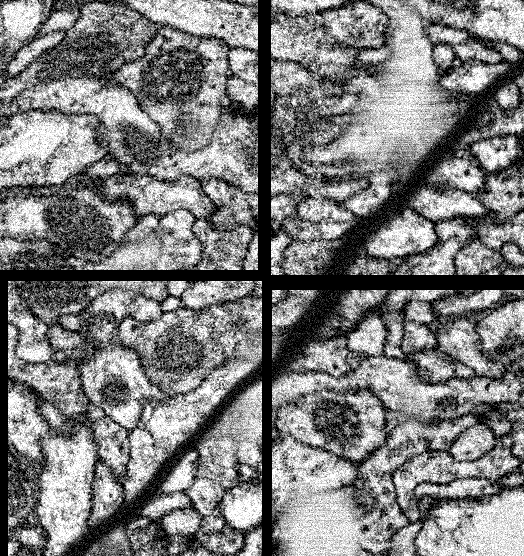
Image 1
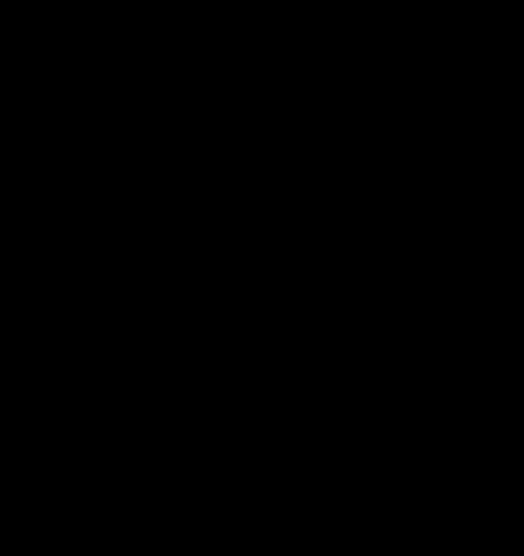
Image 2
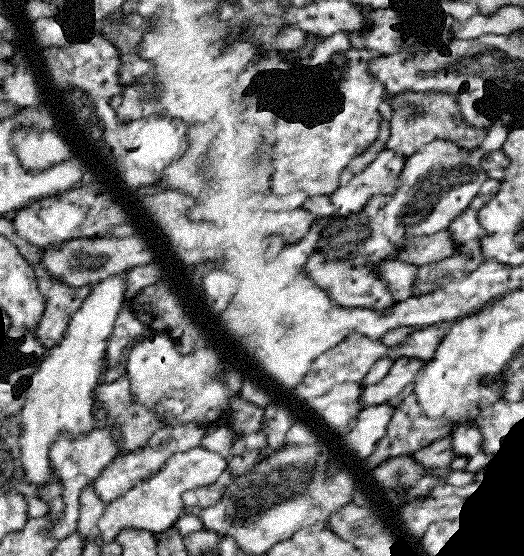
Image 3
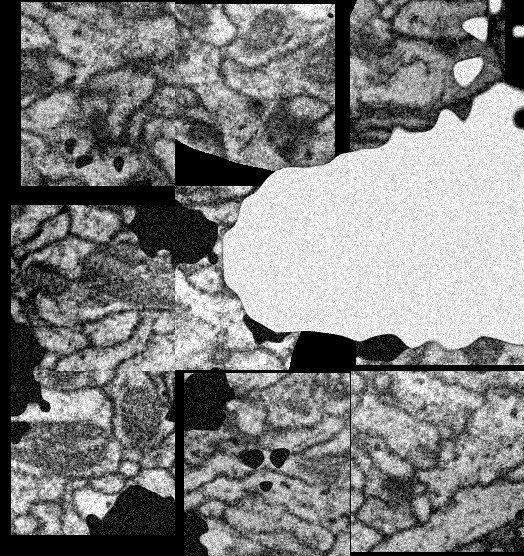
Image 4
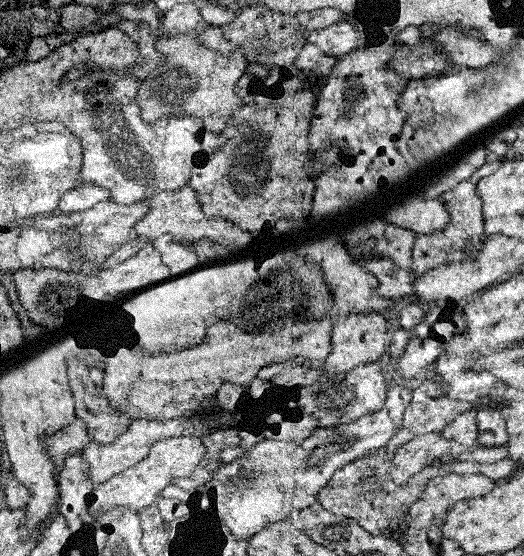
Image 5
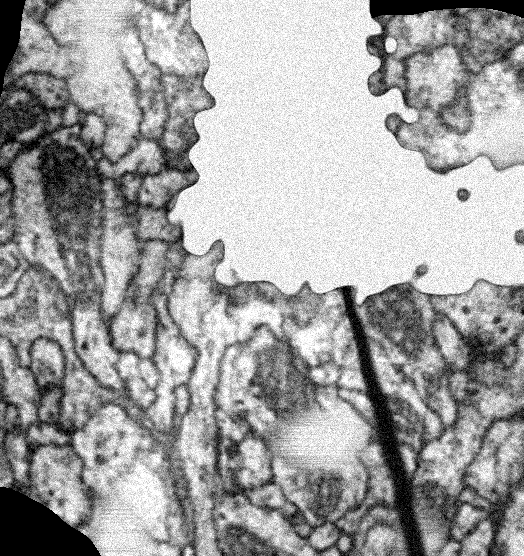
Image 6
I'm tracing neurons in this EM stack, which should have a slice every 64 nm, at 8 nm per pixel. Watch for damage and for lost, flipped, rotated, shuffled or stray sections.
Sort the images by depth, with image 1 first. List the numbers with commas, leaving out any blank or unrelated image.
1, 5, 3, 6, 4

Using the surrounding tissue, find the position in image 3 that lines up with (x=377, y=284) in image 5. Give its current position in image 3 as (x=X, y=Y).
(x=366, y=315)

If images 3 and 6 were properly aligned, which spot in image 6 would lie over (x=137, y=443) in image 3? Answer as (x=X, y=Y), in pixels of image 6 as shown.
(x=162, y=86)

